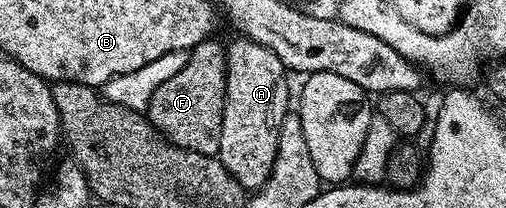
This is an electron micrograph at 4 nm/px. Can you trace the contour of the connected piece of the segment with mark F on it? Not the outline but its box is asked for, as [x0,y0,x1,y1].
[148,40,226,156]

